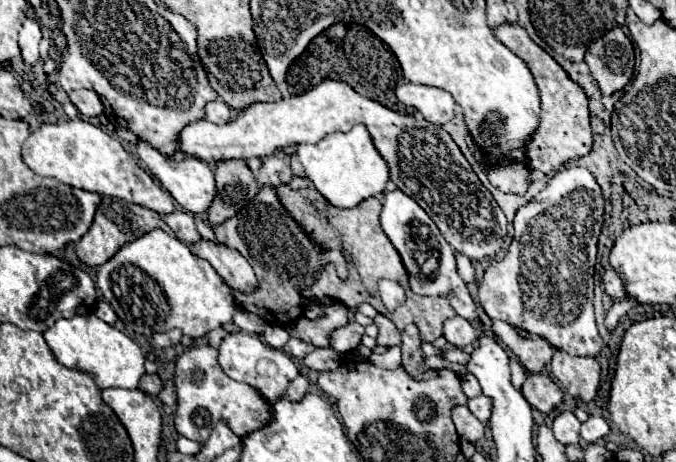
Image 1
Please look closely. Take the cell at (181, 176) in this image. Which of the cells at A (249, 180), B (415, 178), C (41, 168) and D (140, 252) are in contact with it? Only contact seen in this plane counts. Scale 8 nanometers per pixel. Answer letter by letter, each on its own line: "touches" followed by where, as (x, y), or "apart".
A: touches (215, 194)
B: touches (196, 157)
C: touches (161, 184)
D: apart

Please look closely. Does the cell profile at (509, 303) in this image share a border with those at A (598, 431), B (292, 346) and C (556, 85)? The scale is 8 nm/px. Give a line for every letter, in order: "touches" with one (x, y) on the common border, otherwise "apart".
A: apart
B: apart
C: touches (558, 168)

